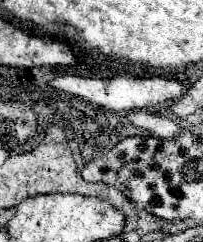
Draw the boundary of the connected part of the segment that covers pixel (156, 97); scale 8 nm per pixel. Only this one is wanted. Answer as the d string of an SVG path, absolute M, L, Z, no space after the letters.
M57 76L49 82L53 88L79 96L91 104L109 108L109 110L135 110L135 108L149 108L149 106L157 106L163 102L175 102L185 86L177 80L169 80L169 78L129 78L129 76L117 76L117 78L81 78L81 76Z

